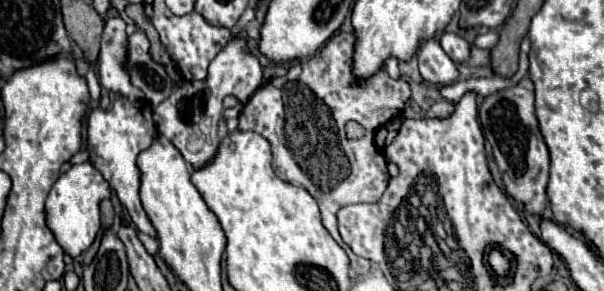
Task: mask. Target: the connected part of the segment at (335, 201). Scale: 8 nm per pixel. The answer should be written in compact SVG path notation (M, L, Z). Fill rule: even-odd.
M336 33L332 39L326 41L326 45L322 45L322 49L314 57L298 61L296 65L292 65L288 69L288 73L284 77L276 77L276 79L266 81L254 93L254 97L244 105L244 109L238 117L240 119L238 131L254 131L254 133L262 135L272 145L274 169L276 169L278 177L292 183L292 185L304 187L318 201L324 227L338 241L338 245L348 253L352 269L358 275L366 275L370 269L370 261L356 257L352 253L352 249L340 239L338 229L336 229L336 213L344 205L374 203L382 197L382 193L390 181L390 173L386 169L386 161L384 161L382 153L374 145L374 135L390 119L394 119L396 115L402 113L404 103L410 97L410 87L404 79L398 79L398 81L392 79L386 73L386 69L380 69L374 77L370 77L370 81L366 81L364 87L350 87L354 81L354 77L352 77L352 53L354 53L354 35ZM348 121L358 121L366 129L366 135L358 141L348 139L344 133L344 125Z

